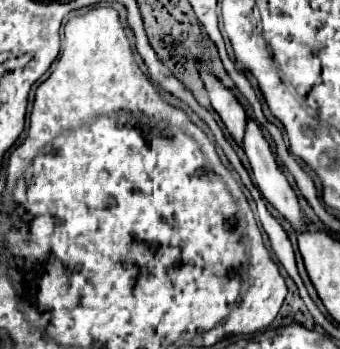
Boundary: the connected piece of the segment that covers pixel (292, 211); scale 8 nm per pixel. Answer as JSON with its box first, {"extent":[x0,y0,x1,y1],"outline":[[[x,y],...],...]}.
{"extent":[242,117,308,233],"outline":[[[246,117],[246,133],[244,133],[244,145],[242,145],[242,147],[244,147],[244,151],[246,151],[248,159],[250,159],[250,165],[252,165],[252,171],[254,171],[254,183],[258,185],[260,193],[264,195],[264,199],[266,199],[268,203],[272,203],[272,205],[278,209],[278,213],[284,215],[284,217],[294,225],[294,229],[296,229],[298,233],[302,233],[304,229],[308,229],[308,225],[304,225],[304,221],[302,221],[298,197],[296,197],[294,189],[290,187],[286,175],[282,173],[282,169],[280,169],[280,165],[278,165],[278,159],[276,159],[276,153],[272,151],[268,139],[266,139],[264,133],[262,133],[260,123],[258,123],[254,117]]]}

